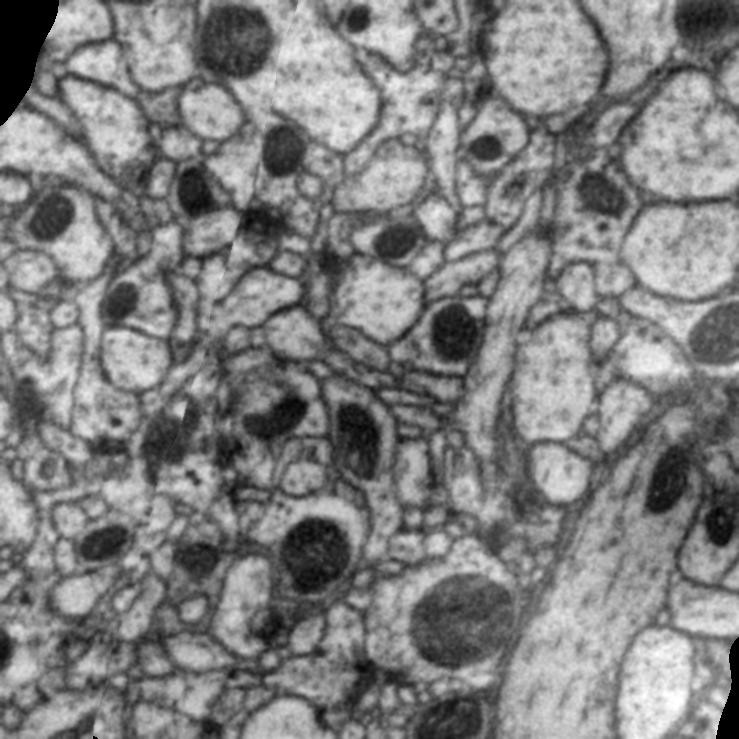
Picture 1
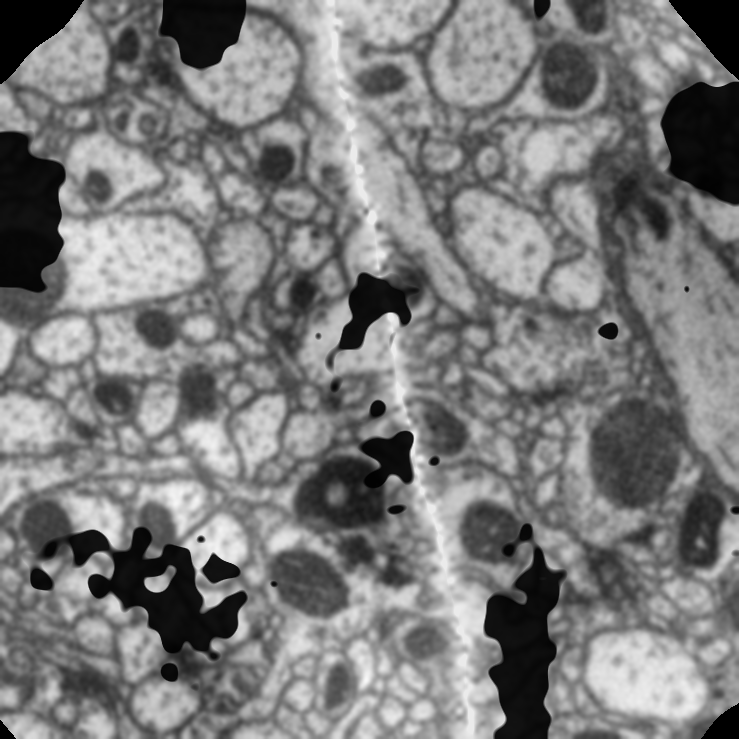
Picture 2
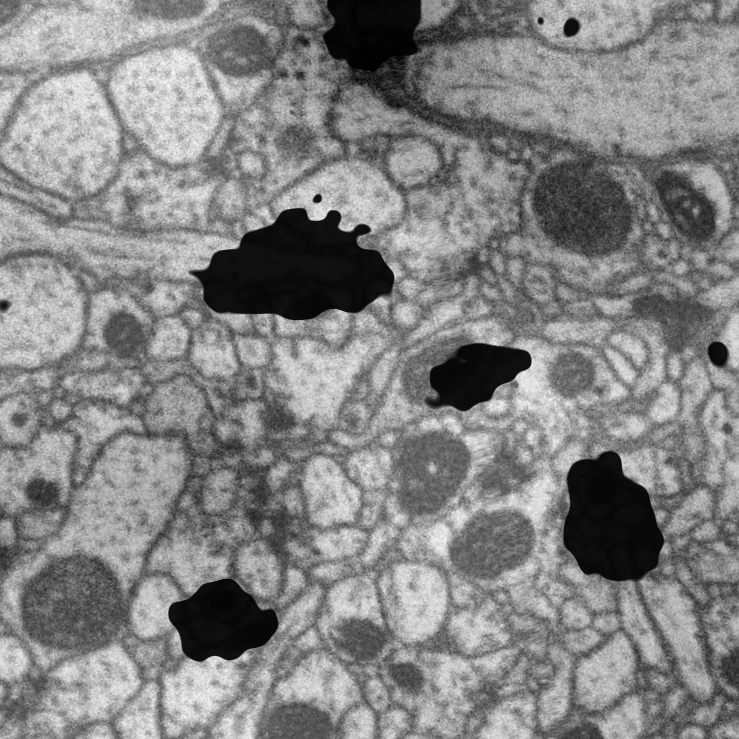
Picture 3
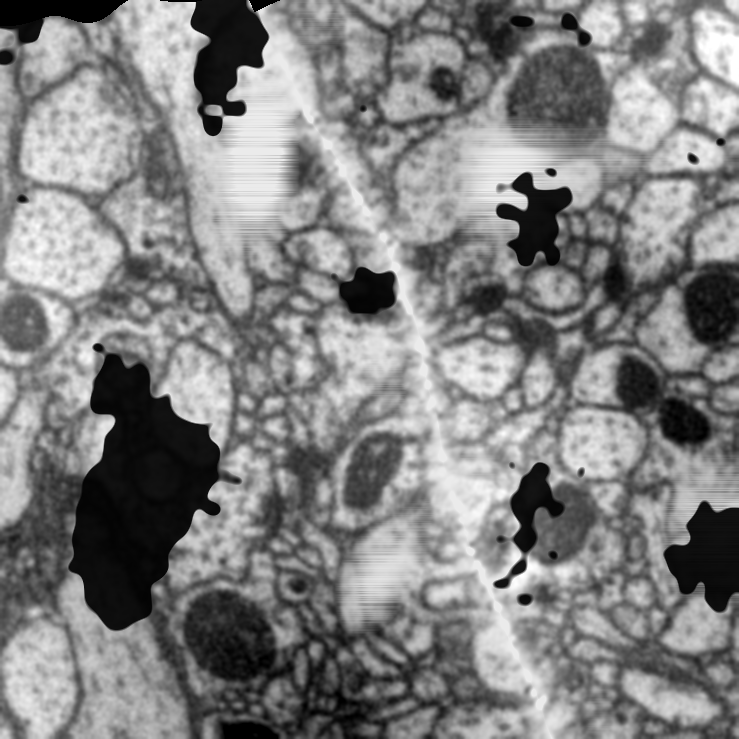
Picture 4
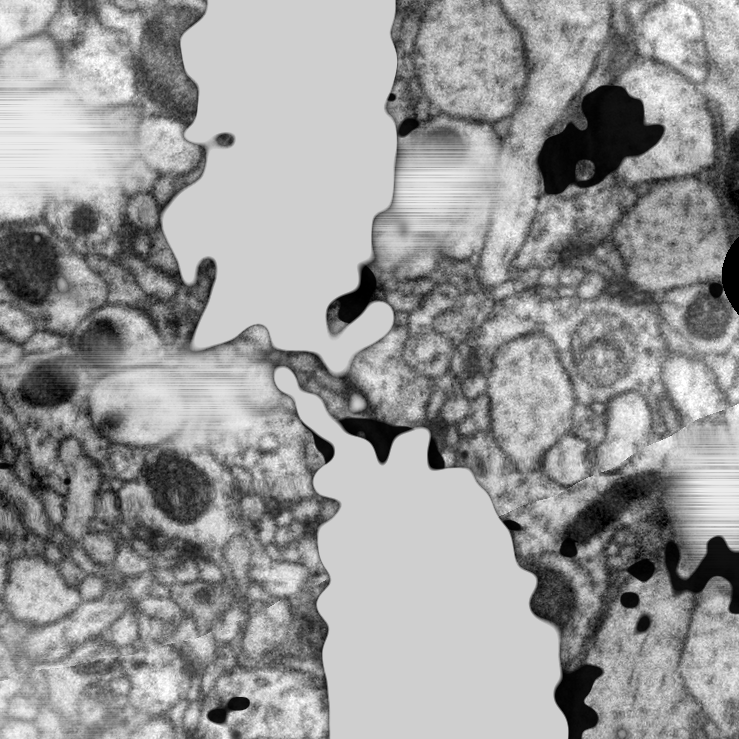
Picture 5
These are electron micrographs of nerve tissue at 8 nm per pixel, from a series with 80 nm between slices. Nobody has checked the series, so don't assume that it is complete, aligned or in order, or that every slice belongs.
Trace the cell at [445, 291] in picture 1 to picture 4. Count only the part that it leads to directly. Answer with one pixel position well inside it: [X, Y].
[265, 259]

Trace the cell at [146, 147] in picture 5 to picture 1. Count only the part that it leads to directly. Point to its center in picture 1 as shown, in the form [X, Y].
[209, 111]

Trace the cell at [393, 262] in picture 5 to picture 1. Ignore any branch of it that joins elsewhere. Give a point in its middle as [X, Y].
[439, 220]

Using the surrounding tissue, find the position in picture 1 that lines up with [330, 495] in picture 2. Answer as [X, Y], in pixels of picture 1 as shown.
[256, 393]

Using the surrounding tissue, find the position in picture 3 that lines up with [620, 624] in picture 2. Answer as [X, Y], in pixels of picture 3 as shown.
[714, 318]

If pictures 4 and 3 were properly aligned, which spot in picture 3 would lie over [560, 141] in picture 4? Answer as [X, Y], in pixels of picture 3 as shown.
[115, 598]

